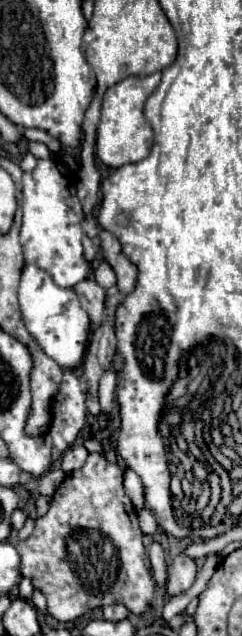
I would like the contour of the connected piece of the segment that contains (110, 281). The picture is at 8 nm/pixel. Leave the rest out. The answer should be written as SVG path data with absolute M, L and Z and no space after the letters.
M102 262L102 264L96 268L96 272L94 272L94 280L96 280L102 288L110 288L110 286L116 284L116 274L114 274L114 270L112 270L106 262Z

